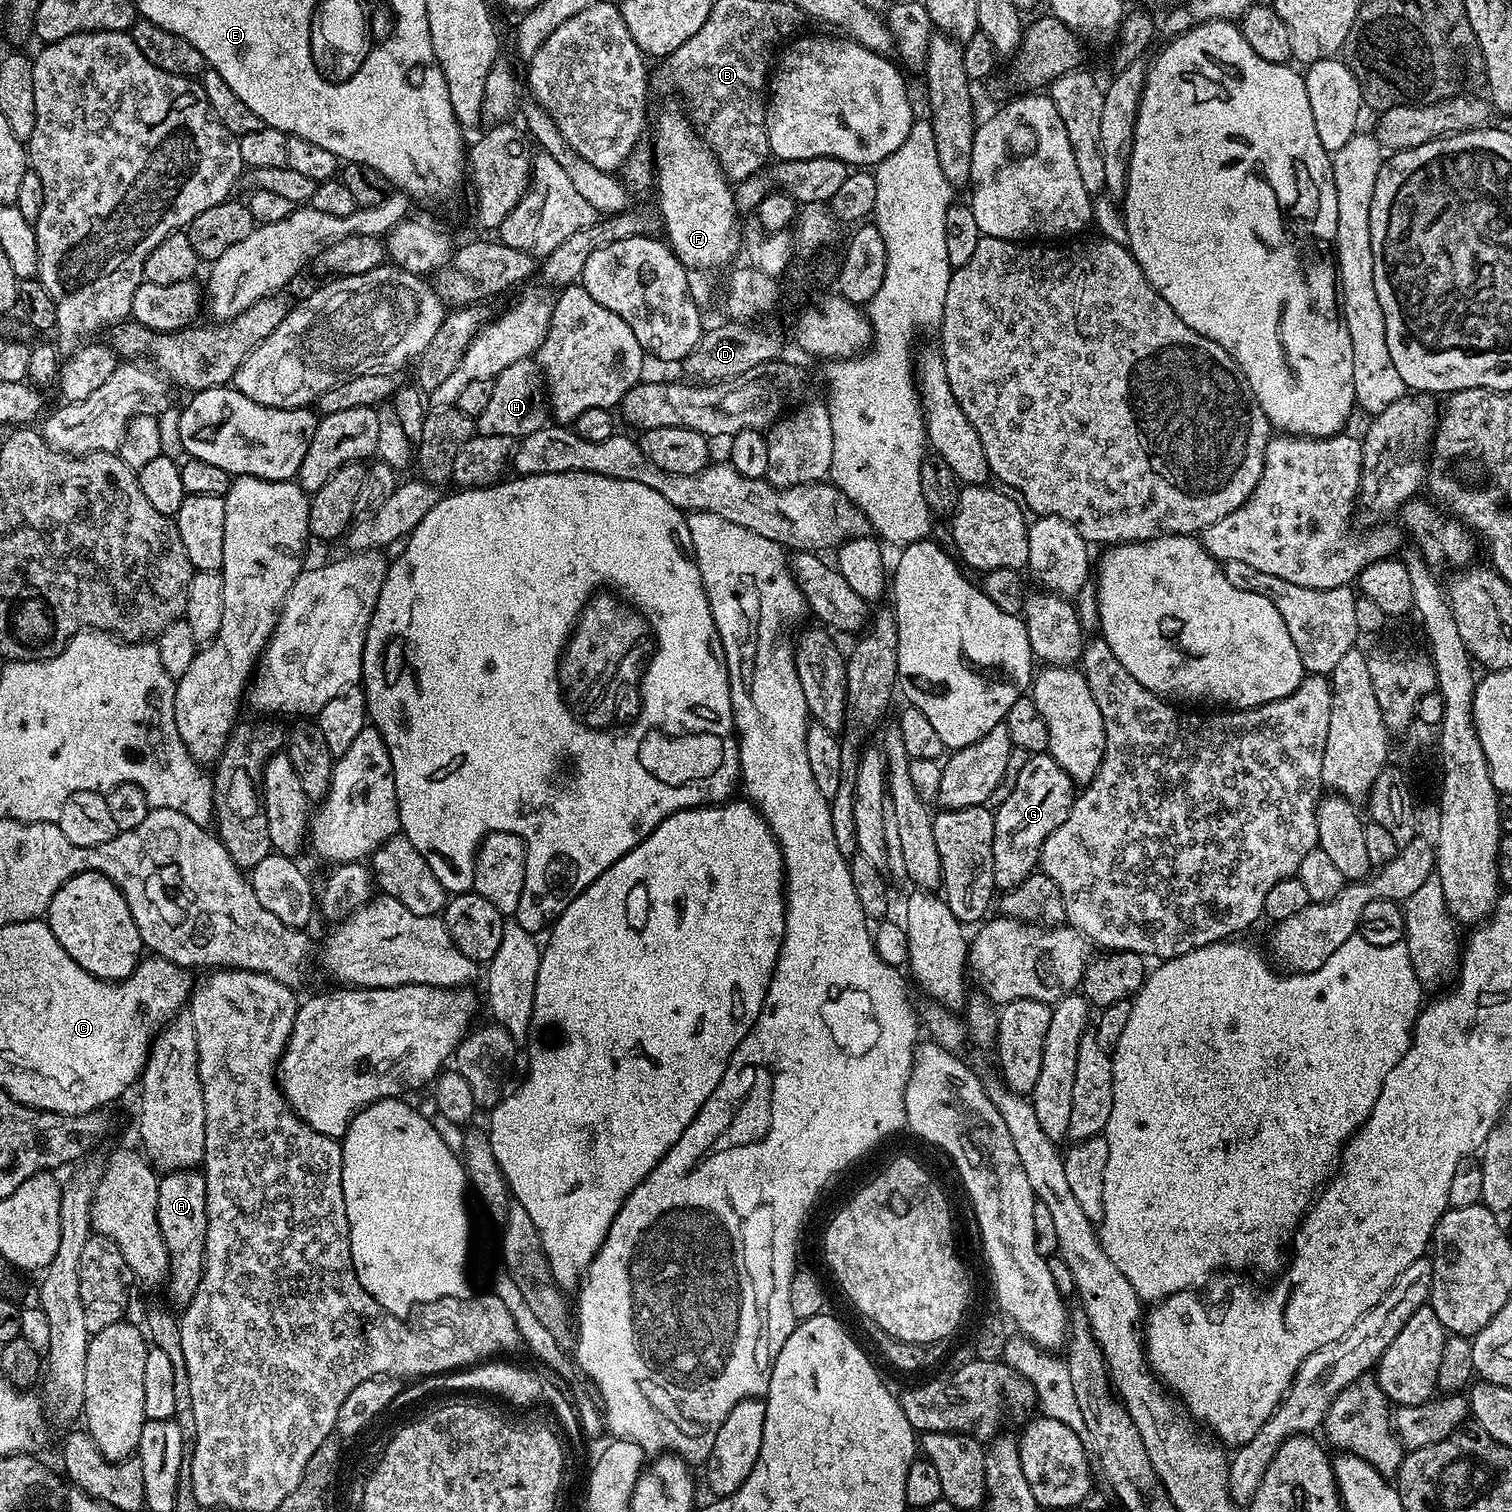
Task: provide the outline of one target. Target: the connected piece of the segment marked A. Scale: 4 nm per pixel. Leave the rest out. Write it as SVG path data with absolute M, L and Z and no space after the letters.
M196 1170L169 1172L159 1177L158 1226L168 1243L168 1296L183 1310L194 1298L204 1273L206 1246L206 1182Z

